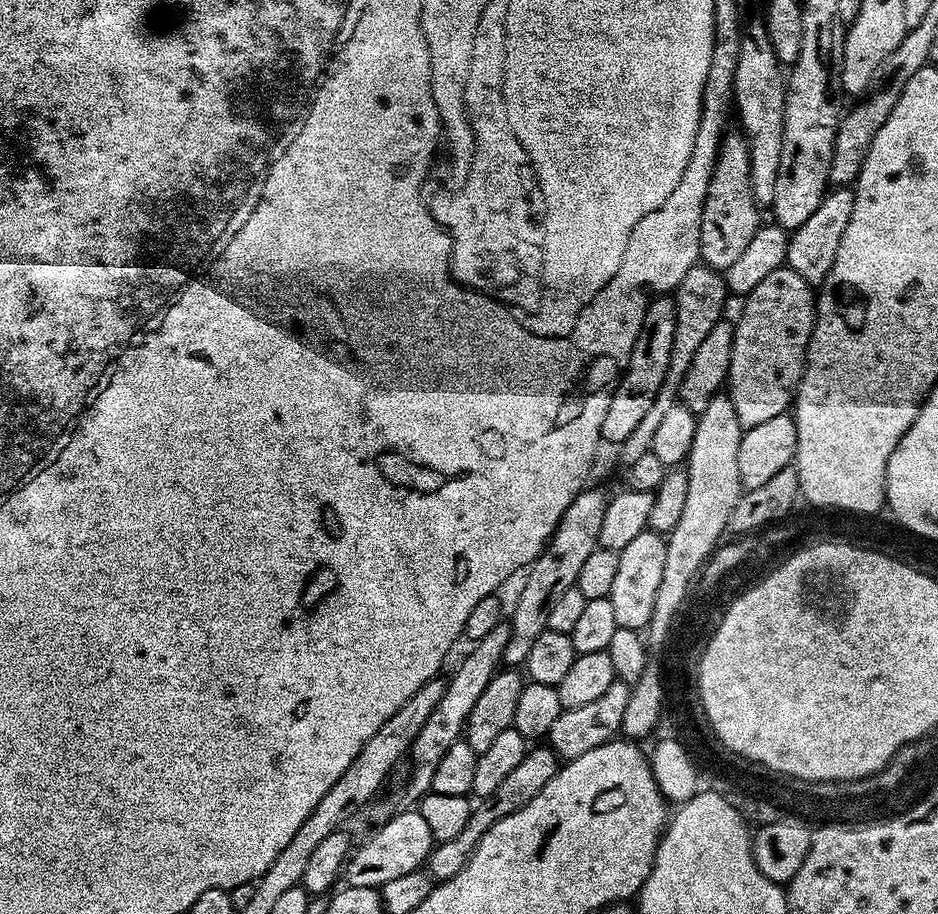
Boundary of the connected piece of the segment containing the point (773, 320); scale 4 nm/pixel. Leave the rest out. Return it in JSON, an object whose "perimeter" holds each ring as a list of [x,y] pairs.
{"perimeter":[[[786,266],[774,270],[774,274],[769,274],[763,282],[758,282],[752,295],[743,301],[744,313],[740,320],[735,321],[734,350],[726,381],[726,394],[734,402],[734,414],[738,414],[741,429],[759,426],[769,418],[783,416],[789,411],[800,386],[804,359],[808,356],[808,343],[812,337],[812,328],[816,325],[816,302],[813,285],[806,283]]]}

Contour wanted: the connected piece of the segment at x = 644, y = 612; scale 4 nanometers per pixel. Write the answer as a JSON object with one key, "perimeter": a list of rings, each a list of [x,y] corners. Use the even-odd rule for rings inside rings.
{"perimeter":[[[645,530],[620,551],[618,575],[608,595],[609,602],[614,606],[617,628],[644,630],[651,625],[654,598],[658,595],[658,585],[662,583],[662,569],[666,567],[667,545],[668,541],[661,533]]]}

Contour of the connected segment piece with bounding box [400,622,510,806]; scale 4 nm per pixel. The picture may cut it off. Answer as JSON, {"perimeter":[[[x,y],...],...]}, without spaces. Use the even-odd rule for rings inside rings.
{"perimeter":[[[502,622],[494,626],[494,630],[486,634],[486,638],[475,641],[471,645],[472,649],[461,658],[460,665],[453,670],[452,677],[447,677],[442,699],[438,702],[438,706],[434,706],[430,718],[426,718],[422,730],[418,730],[418,738],[414,738],[412,743],[410,749],[412,773],[409,774],[408,781],[400,792],[400,800],[404,803],[401,805],[415,805],[421,796],[427,796],[432,791],[434,766],[438,766],[438,762],[442,762],[442,754],[446,754],[446,750],[450,750],[450,746],[454,746],[454,742],[461,739],[464,724],[470,718],[470,710],[474,710],[474,705],[478,703],[482,690],[486,690],[490,678],[494,678],[494,674],[501,671],[506,642],[510,642],[510,623]]]}

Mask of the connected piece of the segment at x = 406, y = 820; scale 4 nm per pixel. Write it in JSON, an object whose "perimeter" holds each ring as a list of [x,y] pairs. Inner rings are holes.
{"perimeter":[[[418,810],[400,811],[383,821],[377,827],[380,829],[361,848],[359,845],[349,855],[346,865],[346,877],[348,876],[347,883],[349,885],[380,890],[393,878],[417,871],[427,861],[428,855],[433,850],[434,841],[422,814]]]}

